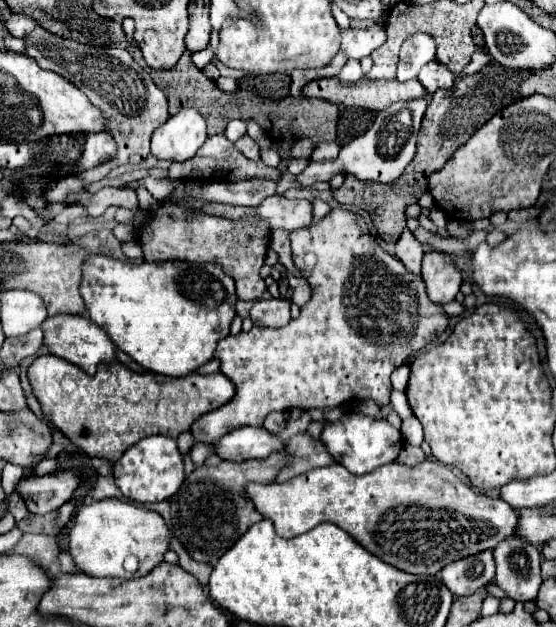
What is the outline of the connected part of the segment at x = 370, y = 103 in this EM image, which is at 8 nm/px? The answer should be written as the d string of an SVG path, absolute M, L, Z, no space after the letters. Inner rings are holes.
M321 78L321 80L309 82L303 88L303 94L309 96L309 98L325 98L325 100L335 102L335 104L345 104L345 106L355 106L355 108L367 108L367 110L385 110L393 102L419 100L421 96L425 96L425 98L429 96L427 90L423 88L423 84L419 80L399 82L399 80L367 80L367 78L361 78L357 82L341 82L337 78Z

